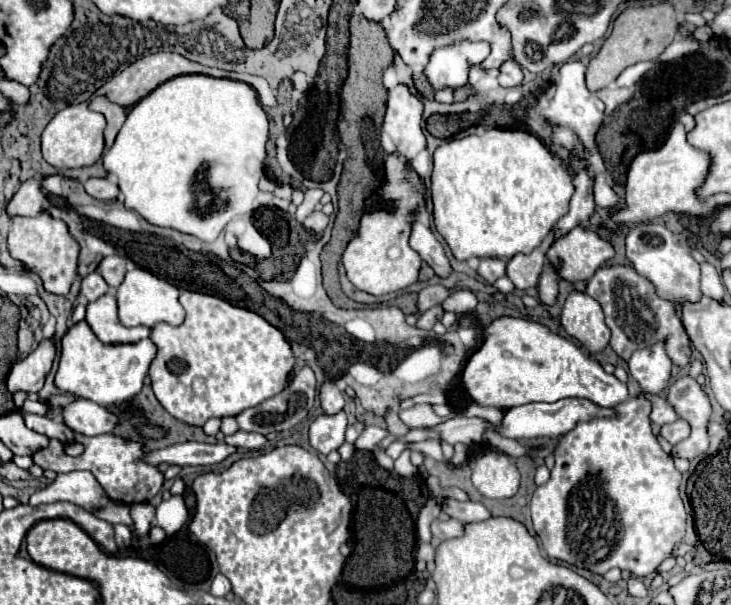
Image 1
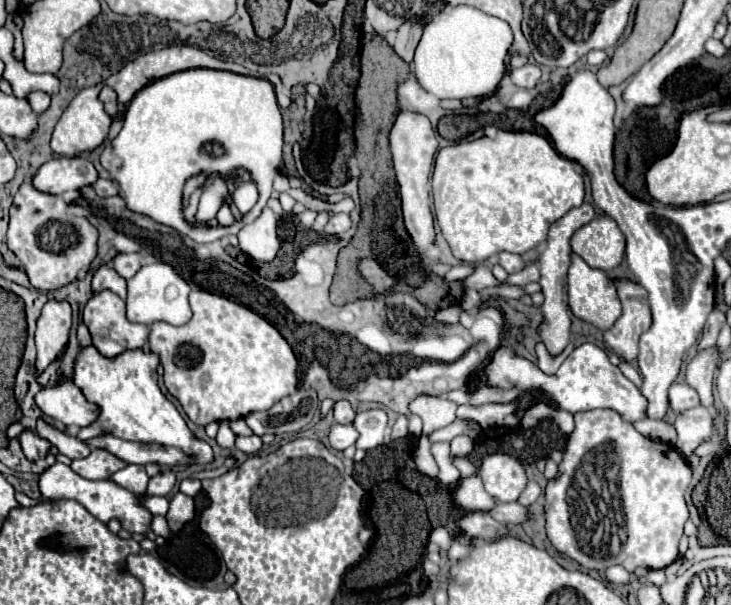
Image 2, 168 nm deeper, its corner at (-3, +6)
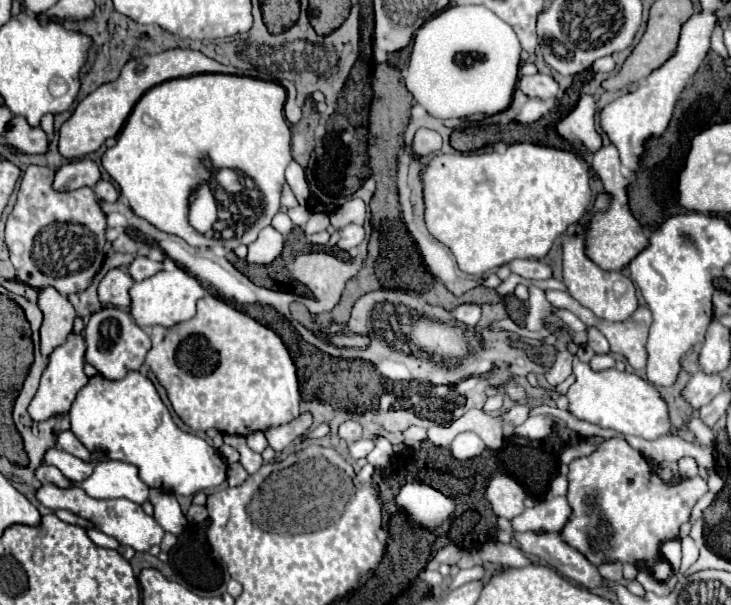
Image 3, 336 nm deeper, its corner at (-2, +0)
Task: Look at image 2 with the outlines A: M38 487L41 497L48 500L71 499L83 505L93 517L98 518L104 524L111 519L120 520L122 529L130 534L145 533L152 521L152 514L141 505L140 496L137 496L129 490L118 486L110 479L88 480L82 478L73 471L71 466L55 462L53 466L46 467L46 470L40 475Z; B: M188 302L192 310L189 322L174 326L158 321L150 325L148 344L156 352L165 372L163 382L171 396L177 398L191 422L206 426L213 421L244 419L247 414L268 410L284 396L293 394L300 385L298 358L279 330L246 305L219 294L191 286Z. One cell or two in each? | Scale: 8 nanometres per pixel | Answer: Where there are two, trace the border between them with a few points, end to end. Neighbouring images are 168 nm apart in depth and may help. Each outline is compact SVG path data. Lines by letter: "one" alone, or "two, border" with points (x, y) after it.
A: one
B: one

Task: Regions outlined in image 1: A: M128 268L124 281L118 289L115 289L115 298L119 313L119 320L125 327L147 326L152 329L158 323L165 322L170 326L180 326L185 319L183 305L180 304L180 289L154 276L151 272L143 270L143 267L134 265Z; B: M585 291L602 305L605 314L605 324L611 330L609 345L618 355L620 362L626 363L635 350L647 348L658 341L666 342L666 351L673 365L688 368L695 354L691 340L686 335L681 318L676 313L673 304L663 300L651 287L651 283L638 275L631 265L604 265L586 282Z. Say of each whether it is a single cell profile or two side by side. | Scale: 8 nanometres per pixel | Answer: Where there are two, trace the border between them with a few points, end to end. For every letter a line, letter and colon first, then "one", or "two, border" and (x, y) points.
A: one
B: one

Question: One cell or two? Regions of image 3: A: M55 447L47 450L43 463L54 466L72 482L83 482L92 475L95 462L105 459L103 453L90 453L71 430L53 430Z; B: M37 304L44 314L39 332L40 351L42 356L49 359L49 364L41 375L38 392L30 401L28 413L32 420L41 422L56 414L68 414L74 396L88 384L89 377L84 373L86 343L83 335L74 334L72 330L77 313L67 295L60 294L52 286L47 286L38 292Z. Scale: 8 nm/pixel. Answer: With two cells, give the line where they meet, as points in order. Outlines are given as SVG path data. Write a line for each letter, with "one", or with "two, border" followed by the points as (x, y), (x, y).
A: two, border (56, 446), (84, 461), (94, 462)
B: two, border (72, 332), (49, 354), (49, 358)

